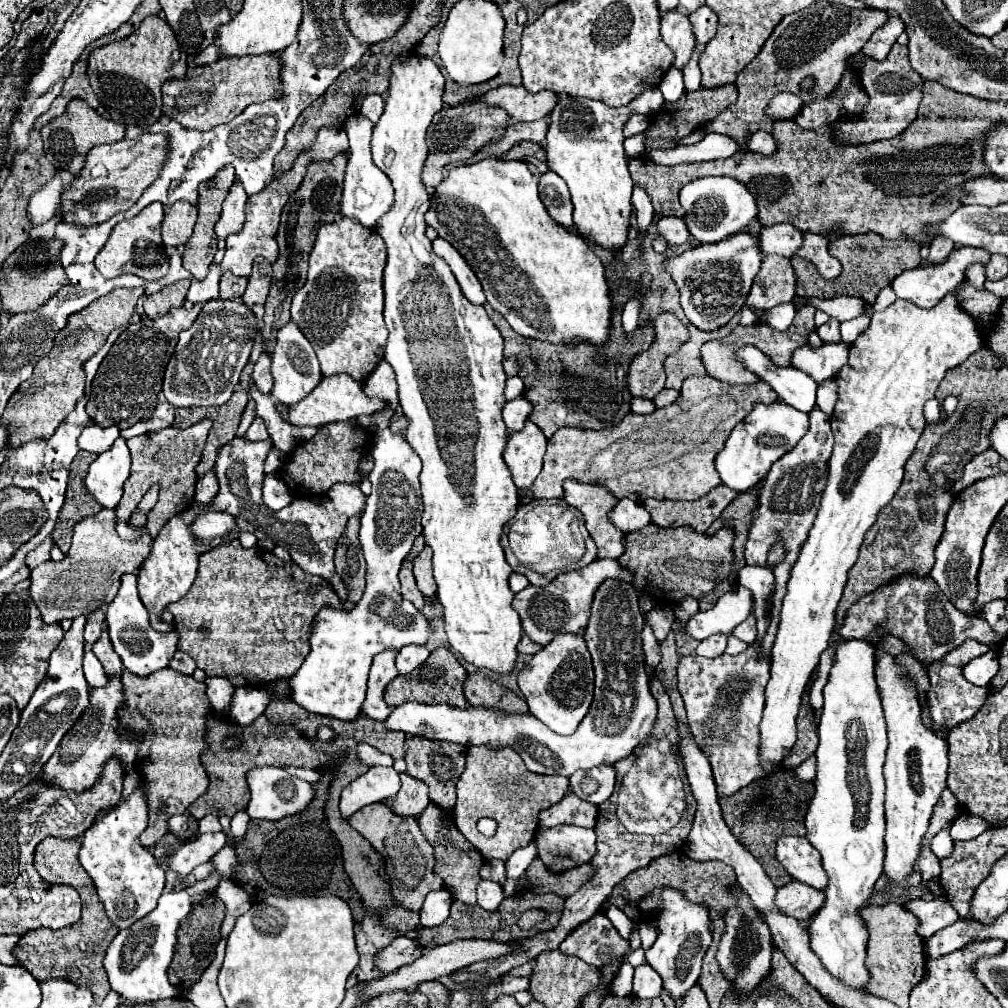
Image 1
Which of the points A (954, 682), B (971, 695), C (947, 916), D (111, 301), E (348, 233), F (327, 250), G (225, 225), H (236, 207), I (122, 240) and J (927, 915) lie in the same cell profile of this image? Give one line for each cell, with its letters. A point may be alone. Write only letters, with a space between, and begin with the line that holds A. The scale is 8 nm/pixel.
A B
C J
D
E F
G H
I

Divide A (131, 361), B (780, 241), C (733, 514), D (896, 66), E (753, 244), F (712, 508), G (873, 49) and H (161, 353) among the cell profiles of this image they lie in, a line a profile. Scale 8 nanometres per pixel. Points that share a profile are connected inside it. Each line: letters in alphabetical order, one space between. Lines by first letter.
A H
B
C
D
E
F
G

